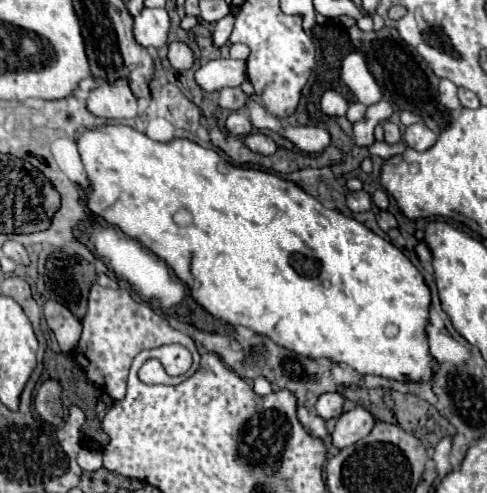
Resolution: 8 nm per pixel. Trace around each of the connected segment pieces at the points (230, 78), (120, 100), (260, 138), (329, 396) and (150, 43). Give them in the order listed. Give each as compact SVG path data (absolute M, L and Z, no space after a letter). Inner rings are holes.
M230 57L208 61L196 71L194 79L208 93L224 87L240 87L246 81L246 63Z
M122 79L118 83L104 83L96 87L88 99L86 109L104 119L130 119L136 117L138 99L132 95L128 83Z
M262 133L246 135L246 137L244 137L244 143L246 143L246 147L248 147L250 151L260 153L260 155L272 155L272 153L276 151L276 143L274 143L270 137L262 135Z
M324 393L316 401L316 415L320 415L324 421L338 419L342 415L342 403L344 397L340 393Z
M142 9L142 13L134 19L134 39L142 47L160 49L166 45L170 29L170 19L166 9Z

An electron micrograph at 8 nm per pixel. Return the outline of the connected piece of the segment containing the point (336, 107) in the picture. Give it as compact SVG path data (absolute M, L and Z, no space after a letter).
M326 91L322 95L322 99L320 99L320 107L330 117L344 117L346 111L348 111L346 99L340 93L336 93L336 91Z

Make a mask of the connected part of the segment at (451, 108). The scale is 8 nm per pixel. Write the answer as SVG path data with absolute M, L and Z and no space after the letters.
M440 79L440 85L438 85L440 103L444 105L444 109L446 109L448 113L454 113L454 111L458 111L458 109L462 107L460 101L458 101L456 91L458 91L458 87L456 87L452 81L448 81L448 79Z

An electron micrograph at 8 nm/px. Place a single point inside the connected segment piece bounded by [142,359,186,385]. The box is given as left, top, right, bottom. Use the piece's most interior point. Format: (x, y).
(153, 373)

